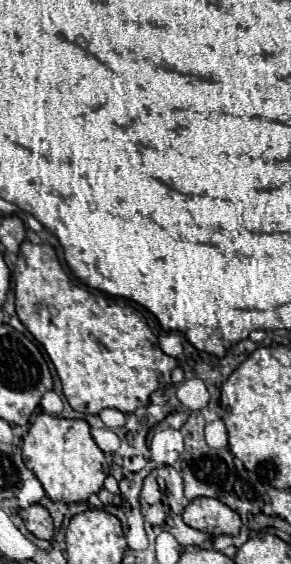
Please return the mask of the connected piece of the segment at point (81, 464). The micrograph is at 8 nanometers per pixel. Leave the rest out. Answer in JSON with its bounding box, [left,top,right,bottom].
[22,412,108,504]

